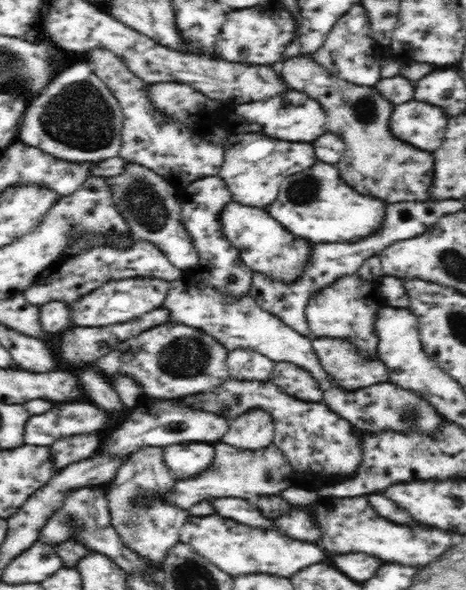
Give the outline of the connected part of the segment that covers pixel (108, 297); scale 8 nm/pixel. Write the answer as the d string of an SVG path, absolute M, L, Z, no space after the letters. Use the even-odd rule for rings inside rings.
M147 277L105 283L95 293L85 295L83 299L71 304L71 319L79 327L107 327L107 325L115 325L115 323L125 323L129 319L141 317L143 313L149 313L149 311L161 307L169 289L171 289L169 281L147 279Z

